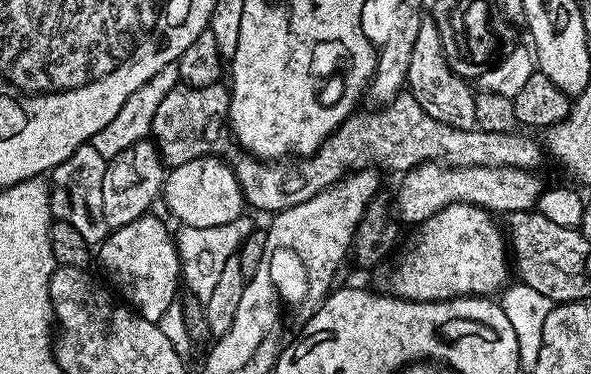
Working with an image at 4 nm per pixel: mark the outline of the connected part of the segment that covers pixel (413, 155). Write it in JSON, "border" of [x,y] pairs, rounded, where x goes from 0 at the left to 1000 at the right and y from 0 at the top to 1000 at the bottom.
{"border":[[[692,243],[673,249],[655,281],[628,297],[635,302],[609,297],[597,297],[584,316],[547,374],[543,393],[521,420],[450,430],[416,404],[404,404],[398,422],[389,422],[387,439],[398,455],[413,540],[423,556],[426,548],[445,570],[464,575],[530,532],[606,447],[670,452],[670,465],[680,468],[719,430],[741,430],[753,441],[861,447],[898,457],[922,422],[920,390],[890,366],[898,364],[890,353],[829,356],[809,340],[760,340],[733,318],[733,307],[726,307]]]}

